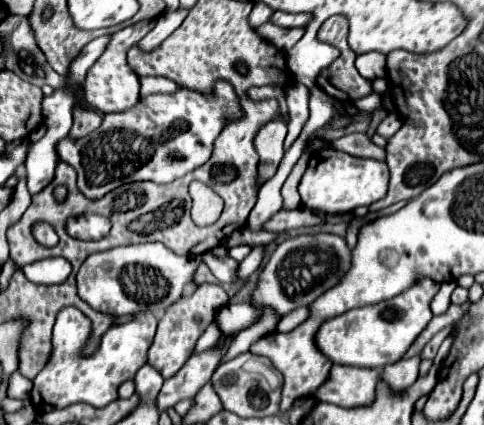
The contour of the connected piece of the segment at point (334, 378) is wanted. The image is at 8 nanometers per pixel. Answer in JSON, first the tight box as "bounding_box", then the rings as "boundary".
{"bounding_box":[314,364,380,408],"boundary":[[[334,364],[330,368],[328,382],[324,382],[316,390],[314,398],[342,408],[366,406],[374,400],[374,390],[378,380],[380,380],[380,374],[374,368]]]}

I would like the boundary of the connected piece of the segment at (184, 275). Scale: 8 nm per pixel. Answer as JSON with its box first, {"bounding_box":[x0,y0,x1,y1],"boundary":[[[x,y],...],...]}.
{"bounding_box":[76,242,200,316],"boundary":[[[160,242],[130,244],[90,254],[76,274],[76,288],[78,296],[102,314],[128,316],[144,310],[162,314],[182,296],[198,264],[200,256],[176,256]]]}

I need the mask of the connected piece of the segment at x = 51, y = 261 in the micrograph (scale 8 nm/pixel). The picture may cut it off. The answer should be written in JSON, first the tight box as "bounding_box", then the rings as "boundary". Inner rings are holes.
{"bounding_box":[22,258,70,284],"boundary":[[[46,258],[24,266],[22,272],[34,284],[62,284],[70,274],[70,264],[64,258]]]}

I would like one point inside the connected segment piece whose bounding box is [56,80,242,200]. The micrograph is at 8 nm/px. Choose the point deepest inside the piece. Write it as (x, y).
(163, 137)

